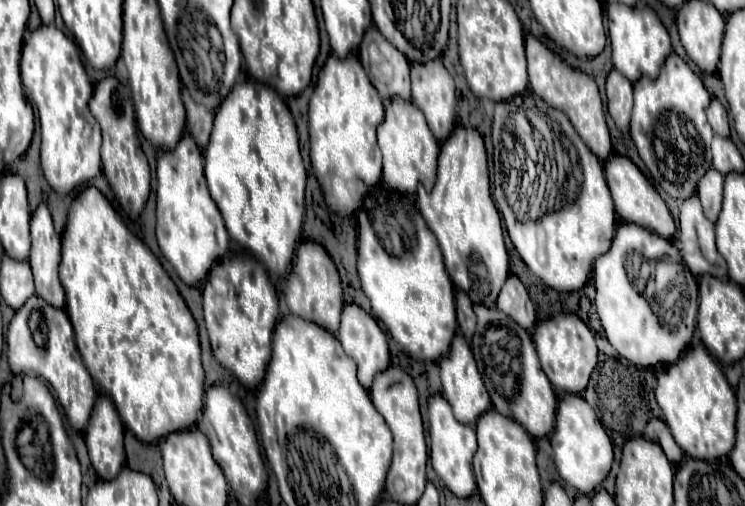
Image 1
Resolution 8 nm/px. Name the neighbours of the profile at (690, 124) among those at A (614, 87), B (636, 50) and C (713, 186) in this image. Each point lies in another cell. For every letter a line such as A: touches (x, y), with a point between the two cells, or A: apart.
A: touches (632, 108)
B: touches (658, 72)
C: touches (700, 179)

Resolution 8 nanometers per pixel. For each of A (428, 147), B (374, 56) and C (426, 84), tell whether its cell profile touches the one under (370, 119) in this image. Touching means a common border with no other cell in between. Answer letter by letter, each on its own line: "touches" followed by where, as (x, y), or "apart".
A: touches (377, 140)
B: touches (369, 77)
C: apart

